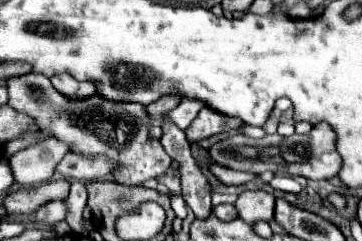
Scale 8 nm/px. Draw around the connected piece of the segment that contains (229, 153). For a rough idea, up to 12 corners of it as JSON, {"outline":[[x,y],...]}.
{"outline":[[329,124],[259,140],[241,134],[209,156],[239,172],[329,180],[341,168]]}

